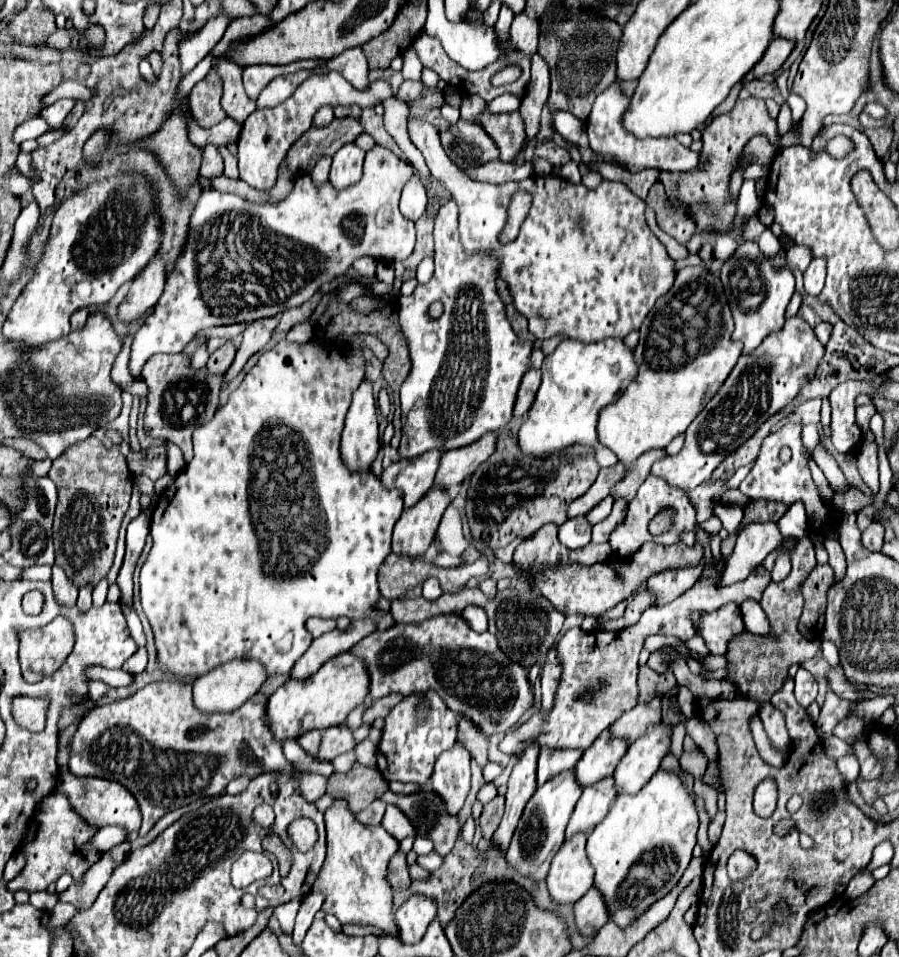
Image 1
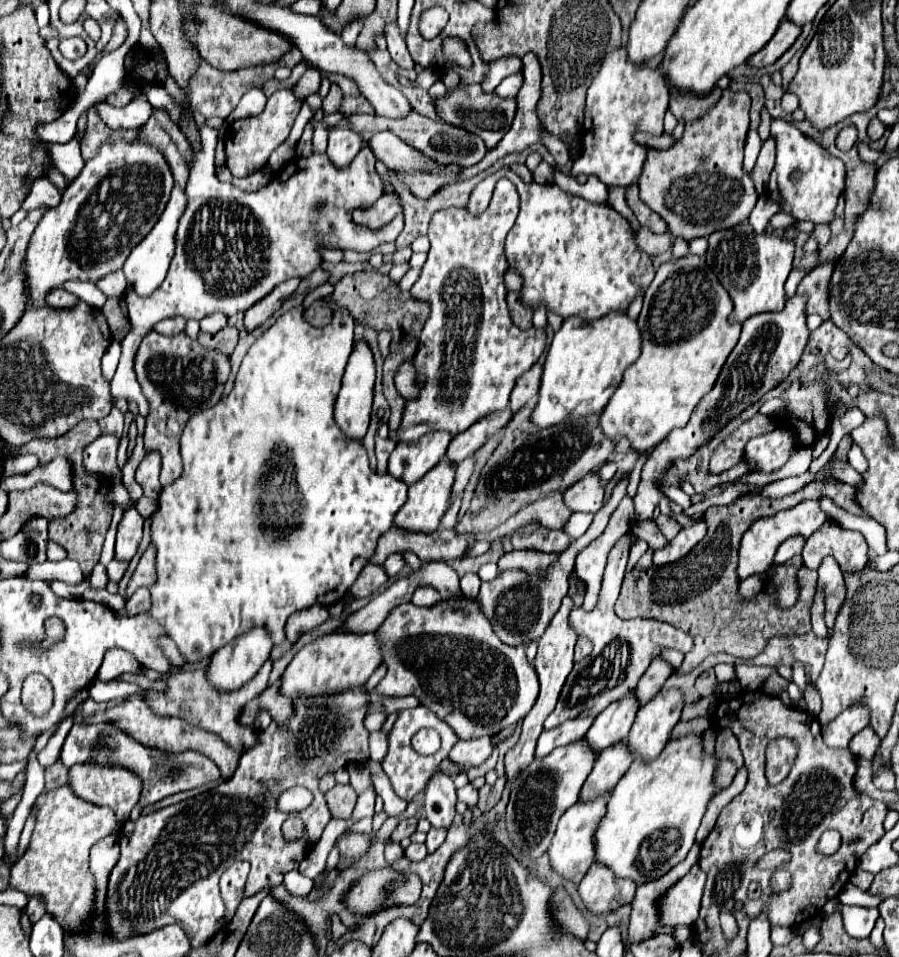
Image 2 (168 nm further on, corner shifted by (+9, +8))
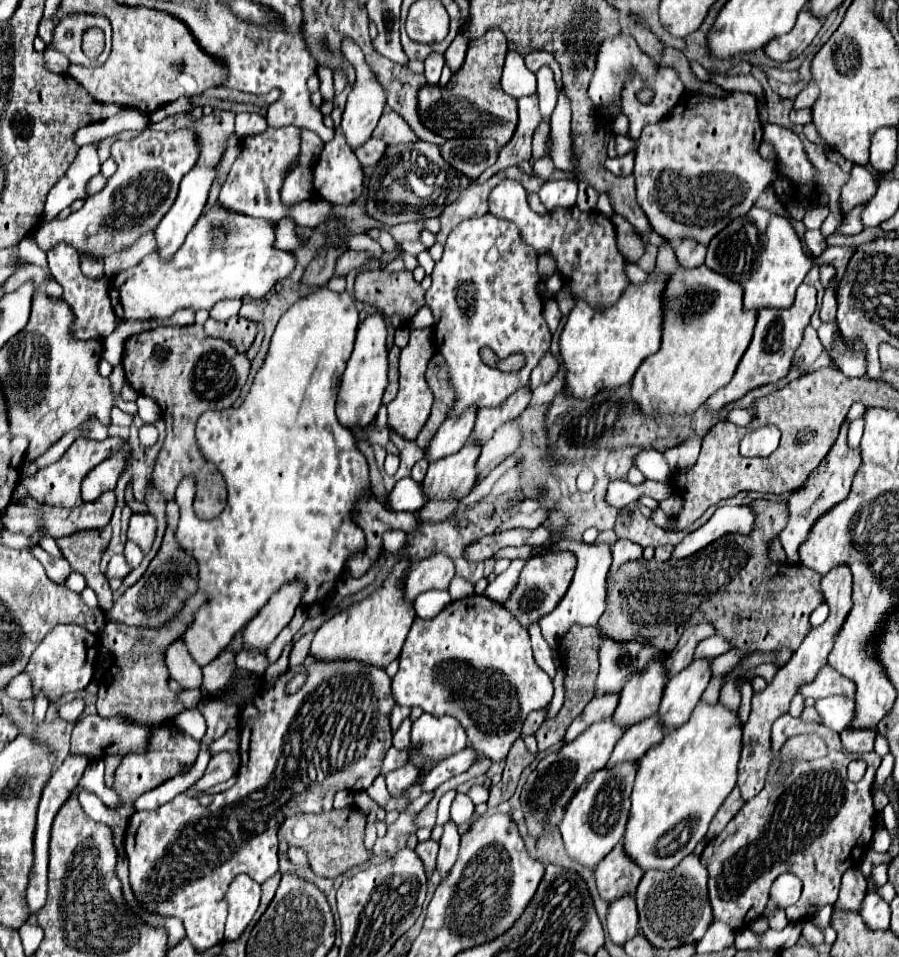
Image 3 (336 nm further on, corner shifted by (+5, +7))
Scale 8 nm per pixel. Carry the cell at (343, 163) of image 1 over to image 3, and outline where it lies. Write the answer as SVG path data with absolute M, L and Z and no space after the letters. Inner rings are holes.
M344 39L344 55L348 61L352 61L354 69L356 69L356 83L348 95L348 101L346 101L346 109L344 109L344 115L342 115L342 123L340 127L344 129L344 135L348 139L348 145L352 149L360 147L362 143L366 143L370 137L372 137L372 131L376 129L378 125L378 119L380 115L384 113L384 105L386 105L386 91L384 87L378 83L374 71L364 63L364 55L362 51L358 49L356 43L352 43L352 39Z

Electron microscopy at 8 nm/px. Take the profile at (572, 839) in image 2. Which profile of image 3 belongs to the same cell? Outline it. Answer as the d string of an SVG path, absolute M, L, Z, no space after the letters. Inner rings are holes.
M622 761L610 767L606 765L600 771L588 775L584 785L570 799L566 815L560 821L560 833L568 855L578 863L596 867L614 849L614 845L622 841L630 813L630 793L634 787L636 769L638 761Z

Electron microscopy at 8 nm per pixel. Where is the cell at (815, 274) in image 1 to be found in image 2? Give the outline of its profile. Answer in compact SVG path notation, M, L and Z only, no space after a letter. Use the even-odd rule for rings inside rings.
M816 224L816 226L814 226L812 236L814 236L814 238L816 238L816 242L818 242L818 250L822 250L822 248L828 244L830 228L828 228L828 226L824 226L824 224Z

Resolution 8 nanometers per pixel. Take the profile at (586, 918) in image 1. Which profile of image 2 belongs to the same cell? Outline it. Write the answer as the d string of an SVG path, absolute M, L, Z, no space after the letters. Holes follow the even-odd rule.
M592 864L582 882L578 884L578 894L590 914L610 914L622 904L634 900L636 884L624 878L616 878L612 870Z

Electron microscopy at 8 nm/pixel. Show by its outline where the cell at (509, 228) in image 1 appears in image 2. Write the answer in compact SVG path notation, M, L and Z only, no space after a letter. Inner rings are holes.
M500 180L494 190L494 198L488 210L476 218L462 208L442 208L432 214L428 238L430 250L428 258L422 266L420 278L410 288L412 298L426 300L432 304L432 314L424 324L418 350L412 358L412 366L416 370L416 378L424 376L424 384L416 382L418 398L406 400L406 408L402 414L400 428L396 430L398 442L418 442L424 434L444 430L448 434L460 434L468 430L474 422L484 418L486 414L508 408L512 386L516 378L530 370L530 366L538 360L544 350L546 332L528 328L520 330L512 324L508 308L506 308L506 288L504 288L504 272L508 270L504 258L504 238L514 226L518 216L520 196L516 186L510 180ZM458 376L464 380L464 394L458 398Z

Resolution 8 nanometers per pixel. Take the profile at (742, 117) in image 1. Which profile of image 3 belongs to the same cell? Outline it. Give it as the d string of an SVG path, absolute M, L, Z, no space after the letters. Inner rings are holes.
M684 93L678 105L660 121L648 123L636 143L636 199L644 209L652 231L664 237L668 243L680 241L684 235L708 245L710 239L720 233L732 219L748 213L758 195L774 181L778 167L758 155L762 143L762 123L758 117L758 105L750 93L730 93L726 97Z

